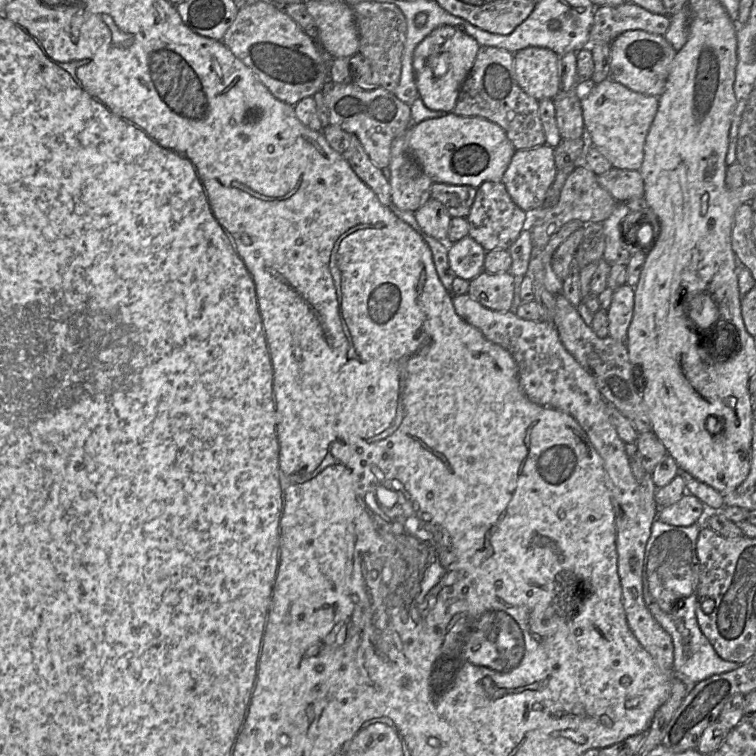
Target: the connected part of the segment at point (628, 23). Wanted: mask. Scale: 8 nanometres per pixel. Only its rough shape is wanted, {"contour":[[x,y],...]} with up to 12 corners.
{"contour":[[631,2],[594,12],[590,44],[629,30],[664,36],[669,16]]}

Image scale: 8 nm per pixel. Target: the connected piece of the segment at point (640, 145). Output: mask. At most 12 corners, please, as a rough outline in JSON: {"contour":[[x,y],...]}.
{"contour":[[611,78],[580,90],[587,141],[640,170],[659,97]]}

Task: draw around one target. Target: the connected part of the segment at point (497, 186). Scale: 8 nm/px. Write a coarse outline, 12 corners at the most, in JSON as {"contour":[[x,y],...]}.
{"contour":[[502,182],[477,188],[468,235],[488,252],[508,249],[526,212]]}

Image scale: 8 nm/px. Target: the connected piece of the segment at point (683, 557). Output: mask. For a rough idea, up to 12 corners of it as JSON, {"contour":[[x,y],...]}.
{"contour":[[654,520],[643,598],[689,684],[738,668],[696,617],[703,523]]}

